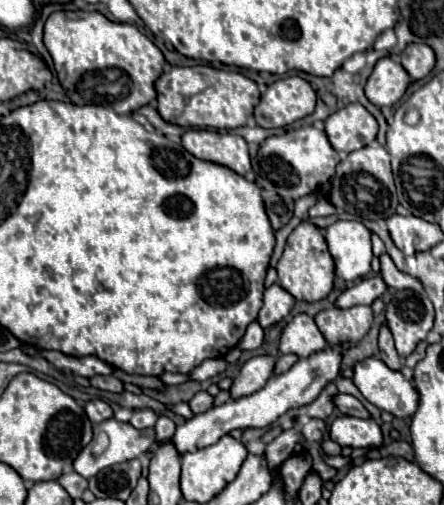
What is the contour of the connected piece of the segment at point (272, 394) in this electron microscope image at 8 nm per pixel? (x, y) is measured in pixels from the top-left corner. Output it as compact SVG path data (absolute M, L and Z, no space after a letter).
M344 343L342 347L334 349L334 351L318 351L306 359L298 359L286 373L282 375L272 375L266 383L266 387L262 387L260 391L242 397L242 399L230 399L228 403L220 405L220 407L212 407L206 413L194 415L192 419L188 419L186 423L182 423L180 427L176 427L174 437L170 439L172 445L176 447L178 455L184 455L188 451L196 451L202 447L208 447L212 443L216 443L220 437L228 435L234 429L248 429L248 427L268 427L272 425L278 417L282 417L288 409L296 409L302 405L312 403L318 393L336 379L338 371L340 371L340 361L342 361L342 351L348 349L350 343Z

